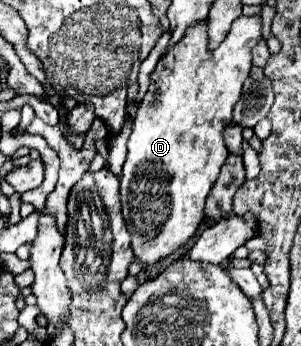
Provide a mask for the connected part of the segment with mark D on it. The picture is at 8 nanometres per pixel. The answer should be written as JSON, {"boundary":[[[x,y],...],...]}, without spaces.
{"boundary":[[[240,16],[232,22],[232,28],[224,42],[216,50],[208,50],[206,22],[192,24],[186,36],[164,54],[152,72],[150,88],[134,116],[132,134],[128,140],[128,158],[120,176],[120,202],[124,224],[132,236],[132,252],[138,262],[152,266],[174,250],[182,248],[200,228],[204,220],[204,204],[210,194],[220,168],[226,162],[228,148],[222,140],[226,124],[232,120],[234,104],[240,100],[242,84],[252,66],[252,48],[262,36],[260,16]]]}

